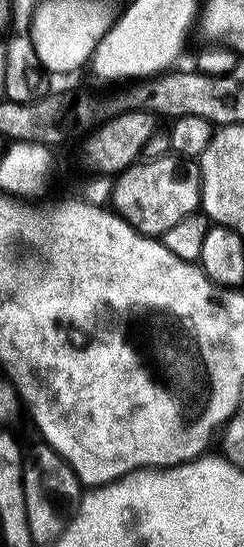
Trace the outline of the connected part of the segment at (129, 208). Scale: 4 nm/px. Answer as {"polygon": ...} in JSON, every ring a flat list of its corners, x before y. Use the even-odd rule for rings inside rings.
{"polygon":[[179,156,137,160,115,175,111,209,140,234,163,236,178,220,195,214,200,205,200,168,195,161]]}

